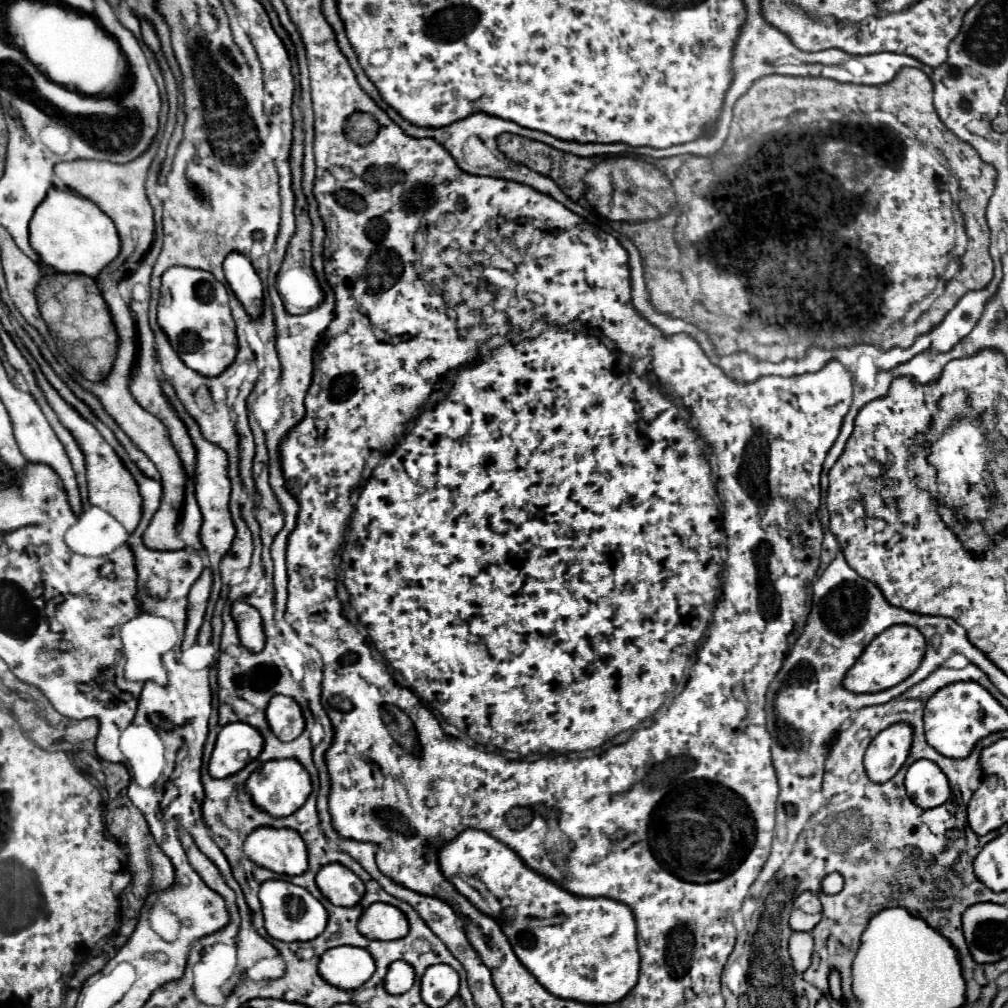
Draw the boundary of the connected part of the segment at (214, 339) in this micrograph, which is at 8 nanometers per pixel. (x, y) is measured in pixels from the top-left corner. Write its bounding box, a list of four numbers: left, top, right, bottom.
[157,265,237,377]

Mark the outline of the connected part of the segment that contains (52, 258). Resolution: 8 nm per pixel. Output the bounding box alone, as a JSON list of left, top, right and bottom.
[29,187,121,277]

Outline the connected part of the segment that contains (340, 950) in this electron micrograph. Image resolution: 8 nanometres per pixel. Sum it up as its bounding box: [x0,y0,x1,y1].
[319,947,375,991]

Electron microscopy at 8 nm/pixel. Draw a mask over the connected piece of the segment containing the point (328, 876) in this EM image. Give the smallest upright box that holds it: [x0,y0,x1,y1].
[315,863,365,907]

